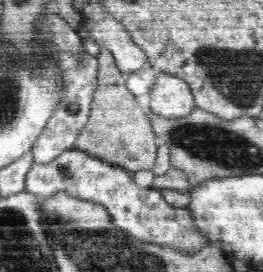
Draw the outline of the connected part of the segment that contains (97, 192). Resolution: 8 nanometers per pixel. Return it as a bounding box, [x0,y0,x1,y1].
[25,146,209,249]

